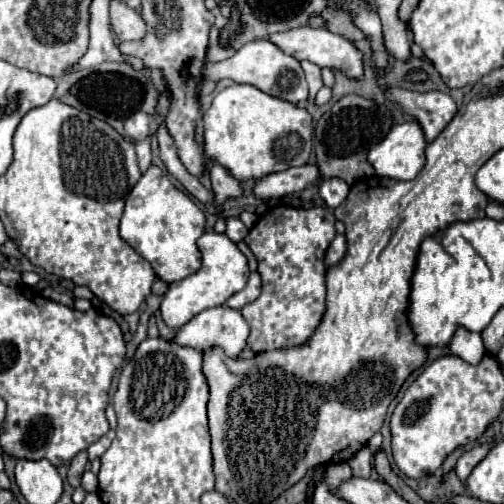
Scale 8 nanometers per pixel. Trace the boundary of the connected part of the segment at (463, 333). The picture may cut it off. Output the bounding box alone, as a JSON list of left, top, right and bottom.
[449,327,485,365]

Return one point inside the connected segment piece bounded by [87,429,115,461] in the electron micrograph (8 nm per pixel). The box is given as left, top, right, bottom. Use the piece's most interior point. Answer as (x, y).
(97, 449)

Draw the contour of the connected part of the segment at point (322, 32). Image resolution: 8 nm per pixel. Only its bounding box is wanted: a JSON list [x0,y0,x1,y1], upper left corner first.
[265,27,363,79]

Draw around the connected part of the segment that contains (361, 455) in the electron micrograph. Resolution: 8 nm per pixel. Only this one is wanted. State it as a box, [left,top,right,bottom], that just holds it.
[347,447,373,479]

